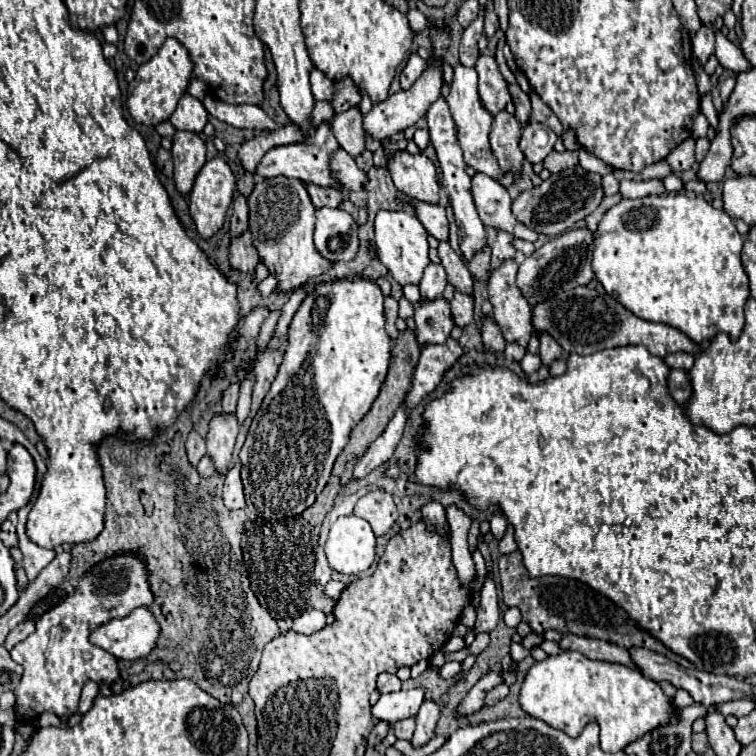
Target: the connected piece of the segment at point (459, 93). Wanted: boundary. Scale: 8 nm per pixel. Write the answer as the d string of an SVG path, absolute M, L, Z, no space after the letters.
M457 65L457 67L455 67L455 77L453 77L451 91L449 91L449 95L447 95L447 105L449 105L451 117L453 117L453 121L455 121L457 139L459 139L459 145L461 145L461 149L463 149L465 163L467 163L469 167L473 167L475 171L481 171L481 173L489 175L491 179L499 181L505 173L501 171L501 167L499 167L499 163L497 163L497 157L493 155L493 149L491 149L491 143L489 143L489 133L491 133L493 117L491 117L489 111L479 103L477 71L475 71L475 69L469 69L469 67L463 67L463 65Z

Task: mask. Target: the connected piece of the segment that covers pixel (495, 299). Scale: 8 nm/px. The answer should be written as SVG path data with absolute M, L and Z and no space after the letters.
M513 259L491 271L487 283L489 301L493 305L493 319L499 325L505 343L519 343L521 347L527 347L533 335L531 305L515 285L515 277L517 263Z

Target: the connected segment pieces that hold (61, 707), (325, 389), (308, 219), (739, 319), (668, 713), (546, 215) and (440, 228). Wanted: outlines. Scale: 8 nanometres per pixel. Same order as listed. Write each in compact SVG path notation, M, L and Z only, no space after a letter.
M139 553L111 555L93 565L77 583L75 591L43 613L35 631L11 649L11 657L23 665L23 677L15 689L15 717L21 723L37 719L49 711L57 717L71 717L79 709L81 689L87 681L111 685L119 679L117 659L89 641L89 635L111 619L127 617L135 607L151 605L153 593L149 585L149 569Z
M335 279L323 283L297 309L287 337L287 349L279 373L251 421L247 441L241 449L241 479L247 507L263 519L285 519L301 515L329 481L337 455L349 441L351 429L371 409L391 359L391 339L385 333L383 293L375 281Z
M265 179L255 185L249 203L249 231L253 235L253 245L269 269L277 279L275 293L285 293L301 287L311 277L317 277L333 267L333 263L315 249L313 245L313 227L315 227L315 207L307 195L305 183L299 179Z
M683 193L647 195L643 199L621 199L619 205L603 215L595 231L593 271L615 301L645 321L671 325L697 345L711 341L717 333L727 333L735 341L743 331L743 307L749 299L741 249L743 237L735 229L735 221L703 197L687 197Z
M563 651L535 663L525 675L519 701L531 717L543 719L571 737L579 737L587 723L597 721L601 729L601 749L607 753L623 751L629 743L655 727L675 723L677 713L677 707L657 681L639 675L639 671L627 665L593 661L577 651Z
M575 165L567 171L551 175L539 187L533 187L531 191L523 191L513 201L513 213L521 223L525 223L533 231L555 237L561 235L563 231L569 231L575 221L585 219L589 213L593 213L601 203L601 199L603 199L601 175L589 173L581 165Z
M407 199L407 205L411 205L417 213L417 219L423 223L429 235L433 235L437 241L447 241L449 235L449 223L445 217L445 207L423 203L417 199Z

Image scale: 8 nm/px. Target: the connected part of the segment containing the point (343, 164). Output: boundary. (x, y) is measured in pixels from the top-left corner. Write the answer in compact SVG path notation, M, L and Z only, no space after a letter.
M339 149L333 155L333 159L331 159L331 171L339 179L339 182L342 183L346 193L362 189L368 178L367 173L361 171L355 165L355 161L343 149Z

